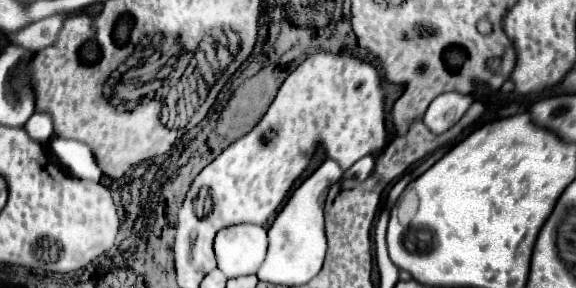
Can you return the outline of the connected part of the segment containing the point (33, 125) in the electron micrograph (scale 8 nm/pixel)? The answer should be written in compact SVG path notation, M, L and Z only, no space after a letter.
M38 111L30 117L30 121L24 125L24 129L28 131L28 135L34 141L40 141L40 145L46 145L52 135L54 135L54 123L52 123L52 115L46 111Z

